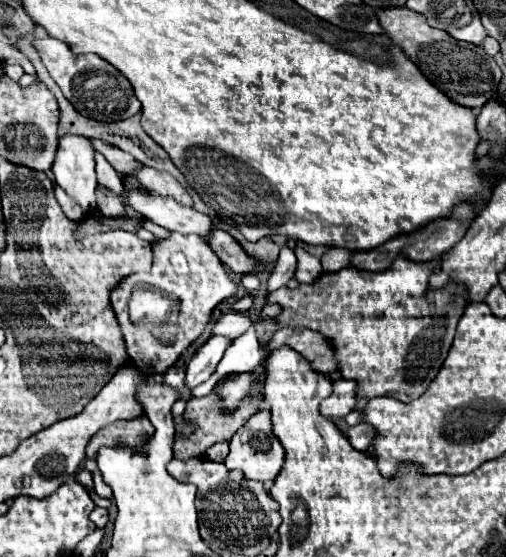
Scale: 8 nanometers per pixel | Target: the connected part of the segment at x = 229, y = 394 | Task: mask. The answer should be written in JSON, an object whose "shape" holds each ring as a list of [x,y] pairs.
{"shape":[[[240,375],[234,383],[230,381],[230,383],[220,391],[220,393],[222,393],[222,399],[224,399],[222,407],[224,407],[224,409],[236,409],[236,407],[238,407],[238,401],[240,401],[242,397],[246,397],[248,389],[250,389],[250,375]]]}

